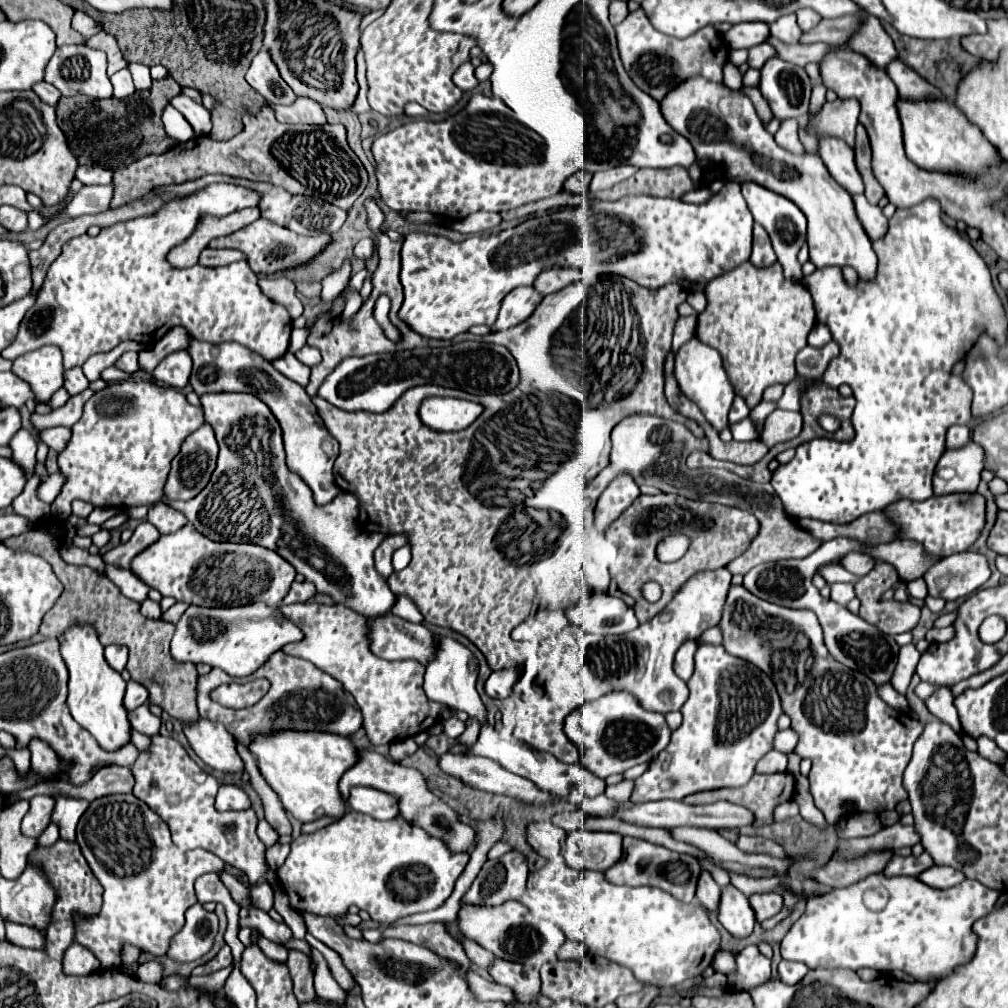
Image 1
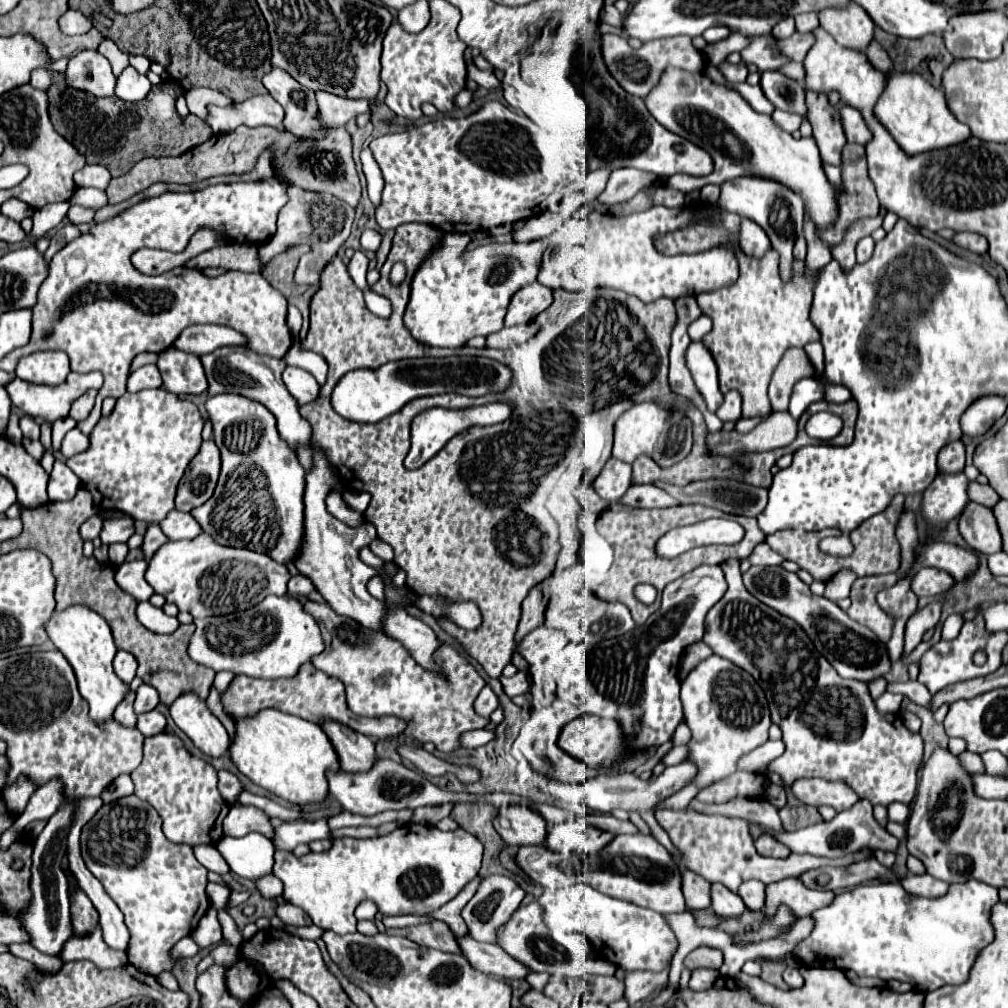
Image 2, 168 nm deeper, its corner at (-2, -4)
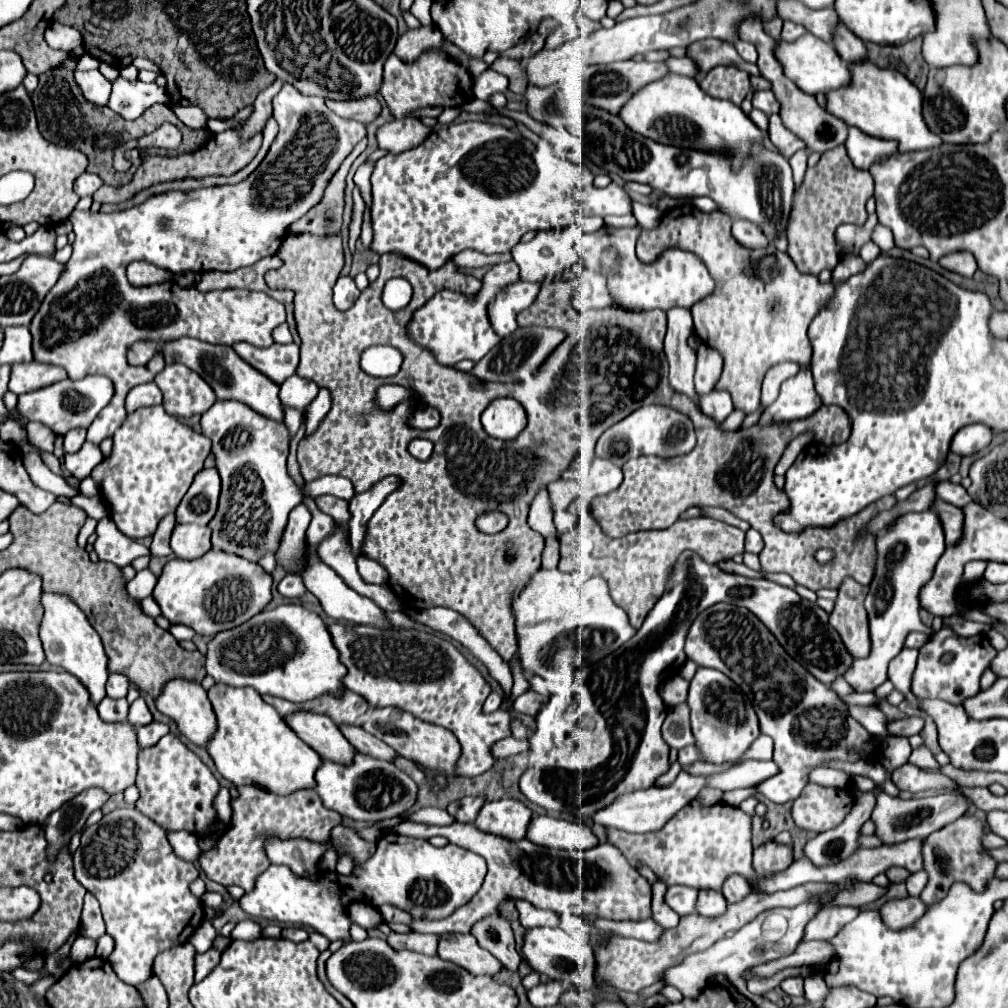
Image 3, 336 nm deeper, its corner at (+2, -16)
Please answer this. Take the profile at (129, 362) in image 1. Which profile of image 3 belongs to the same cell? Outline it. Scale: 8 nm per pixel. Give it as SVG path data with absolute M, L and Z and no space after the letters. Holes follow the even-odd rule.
M154 382L140 384L140 386L132 388L132 392L126 398L126 410L128 412L136 412L138 408L158 406L158 404L162 404L162 392Z

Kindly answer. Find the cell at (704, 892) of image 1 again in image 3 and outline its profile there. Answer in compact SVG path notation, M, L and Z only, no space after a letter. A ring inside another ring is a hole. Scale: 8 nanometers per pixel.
M670 886L666 890L666 904L678 914L686 916L688 912L696 912L696 898L698 890L694 888L684 888L684 886Z

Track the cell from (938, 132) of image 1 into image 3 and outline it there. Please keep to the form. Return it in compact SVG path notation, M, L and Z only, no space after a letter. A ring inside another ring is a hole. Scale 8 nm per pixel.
M868 58L856 64L848 64L852 74L846 88L826 92L826 112L842 118L848 126L856 126L868 136L898 140L900 152L928 150L942 144L936 134L928 130L922 120L922 94L920 90L898 70L878 68Z

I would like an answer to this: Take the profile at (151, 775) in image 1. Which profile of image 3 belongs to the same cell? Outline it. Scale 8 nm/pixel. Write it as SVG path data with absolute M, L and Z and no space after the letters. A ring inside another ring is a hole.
M166 734L156 746L140 750L136 786L140 788L136 808L164 830L188 830L202 836L216 820L212 800L220 790L220 784L208 766L174 734Z

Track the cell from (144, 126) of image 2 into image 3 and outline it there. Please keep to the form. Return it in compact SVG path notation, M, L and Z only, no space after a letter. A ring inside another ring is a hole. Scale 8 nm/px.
M68 56L64 60L64 64L44 72L38 76L38 88L30 94L32 102L34 102L34 110L36 110L36 118L38 118L38 128L42 132L42 136L46 140L50 140L52 144L58 144L58 146L72 146L72 148L78 148L80 152L84 152L90 160L88 164L88 172L94 172L94 174L100 174L100 178L104 180L104 184L110 184L110 186L122 186L130 180L130 172L116 172L114 166L112 166L112 154L114 154L114 148L122 142L128 142L130 138L136 138L140 136L142 130L152 132L156 130L158 126L162 126L162 122L172 122L174 126L180 128L182 132L182 144L180 148L176 150L176 154L180 152L194 152L196 148L200 148L208 136L210 136L210 130L202 128L202 130L192 130L188 126L184 126L178 116L170 110L170 106L166 104L156 104L152 108L148 108L148 112L144 112L144 116L140 116L140 120L122 120L120 116L116 116L114 112L110 112L108 108L102 108L102 106L96 106L92 102L88 102L78 84L74 82L74 70L76 70L76 64L78 64L78 58L76 56Z

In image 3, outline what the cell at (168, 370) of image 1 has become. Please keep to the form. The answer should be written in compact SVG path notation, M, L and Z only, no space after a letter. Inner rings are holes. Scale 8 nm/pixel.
M170 364L154 380L164 394L164 410L176 418L204 414L214 402L214 390L188 366Z

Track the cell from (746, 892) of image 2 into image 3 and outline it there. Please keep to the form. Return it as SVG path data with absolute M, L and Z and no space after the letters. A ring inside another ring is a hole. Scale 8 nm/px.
M730 874L722 886L722 894L728 902L736 902L736 900L742 900L744 896L750 894L750 886L748 886L744 876Z

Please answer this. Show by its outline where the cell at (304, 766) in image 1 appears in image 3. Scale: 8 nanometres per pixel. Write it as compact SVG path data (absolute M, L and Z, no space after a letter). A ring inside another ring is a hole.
M216 682L208 690L208 698L218 728L206 744L206 750L226 780L234 786L256 784L276 794L314 788L314 772L320 766L320 756L284 724L280 714L256 690Z

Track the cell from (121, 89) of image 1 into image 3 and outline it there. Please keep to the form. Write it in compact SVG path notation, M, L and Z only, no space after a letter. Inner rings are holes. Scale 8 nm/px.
M118 76L112 82L112 94L108 100L108 108L120 114L126 120L136 120L144 114L146 108L152 104L166 104L168 94L166 88L160 88L158 84L144 84L140 80L130 82L122 76Z

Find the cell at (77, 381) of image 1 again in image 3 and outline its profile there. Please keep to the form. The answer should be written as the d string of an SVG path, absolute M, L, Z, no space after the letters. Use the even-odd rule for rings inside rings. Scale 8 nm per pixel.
M76 428L76 430L68 432L68 434L64 436L64 452L66 452L66 454L78 452L78 450L82 448L84 440L86 440L86 430L84 430L84 428Z

